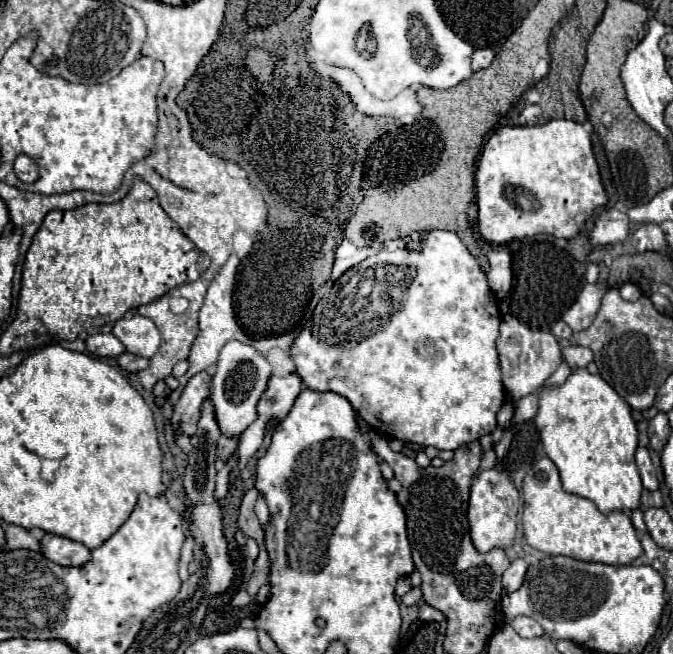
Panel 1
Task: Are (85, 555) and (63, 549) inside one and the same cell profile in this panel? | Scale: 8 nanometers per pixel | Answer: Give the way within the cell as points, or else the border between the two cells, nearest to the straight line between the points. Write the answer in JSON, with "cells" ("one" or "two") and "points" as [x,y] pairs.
{"cells":"one","points":[[75,547]]}

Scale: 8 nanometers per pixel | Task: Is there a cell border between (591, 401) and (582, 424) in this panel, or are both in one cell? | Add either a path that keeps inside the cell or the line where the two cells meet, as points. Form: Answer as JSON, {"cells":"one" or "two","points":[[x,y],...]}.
{"cells":"one","points":[[581,412]]}

